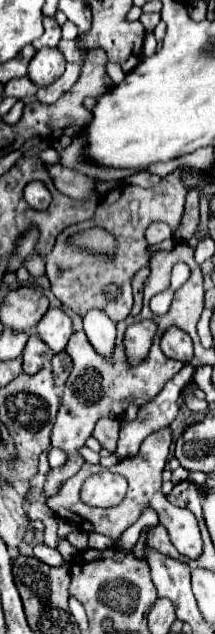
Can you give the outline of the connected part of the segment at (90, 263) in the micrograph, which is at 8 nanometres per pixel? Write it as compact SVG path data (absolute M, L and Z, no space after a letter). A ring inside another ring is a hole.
M184 167L174 169L158 187L142 189L132 185L122 185L108 191L96 209L96 215L90 221L84 221L67 227L58 235L56 245L50 255L46 255L46 277L50 281L50 291L60 299L62 305L70 307L74 313L84 317L88 309L104 311L114 323L124 321L132 311L132 287L130 281L138 269L148 265L150 255L146 251L148 243L144 239L144 231L152 221L164 221L176 233L182 215L184 215L184 201L188 195L188 187L182 181ZM90 225L100 225L116 235L118 251L112 261L102 261L100 257L88 257L86 253L78 253L76 247L72 249L67 238L76 232L90 228Z

